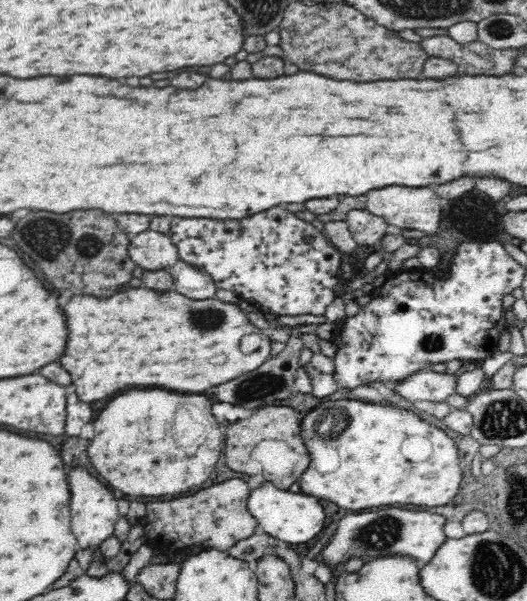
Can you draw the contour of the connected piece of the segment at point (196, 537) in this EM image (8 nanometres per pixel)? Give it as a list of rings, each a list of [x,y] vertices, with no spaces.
[[[228,479],[224,483],[211,485],[206,489],[200,489],[194,495],[188,495],[188,499],[180,499],[174,503],[150,503],[145,500],[146,515],[141,523],[148,531],[164,533],[164,529],[174,531],[182,535],[184,531],[184,541],[186,545],[208,545],[208,548],[216,548],[226,552],[240,539],[246,539],[254,533],[259,532],[258,520],[247,508],[247,499],[250,495],[250,487],[244,479]]]

